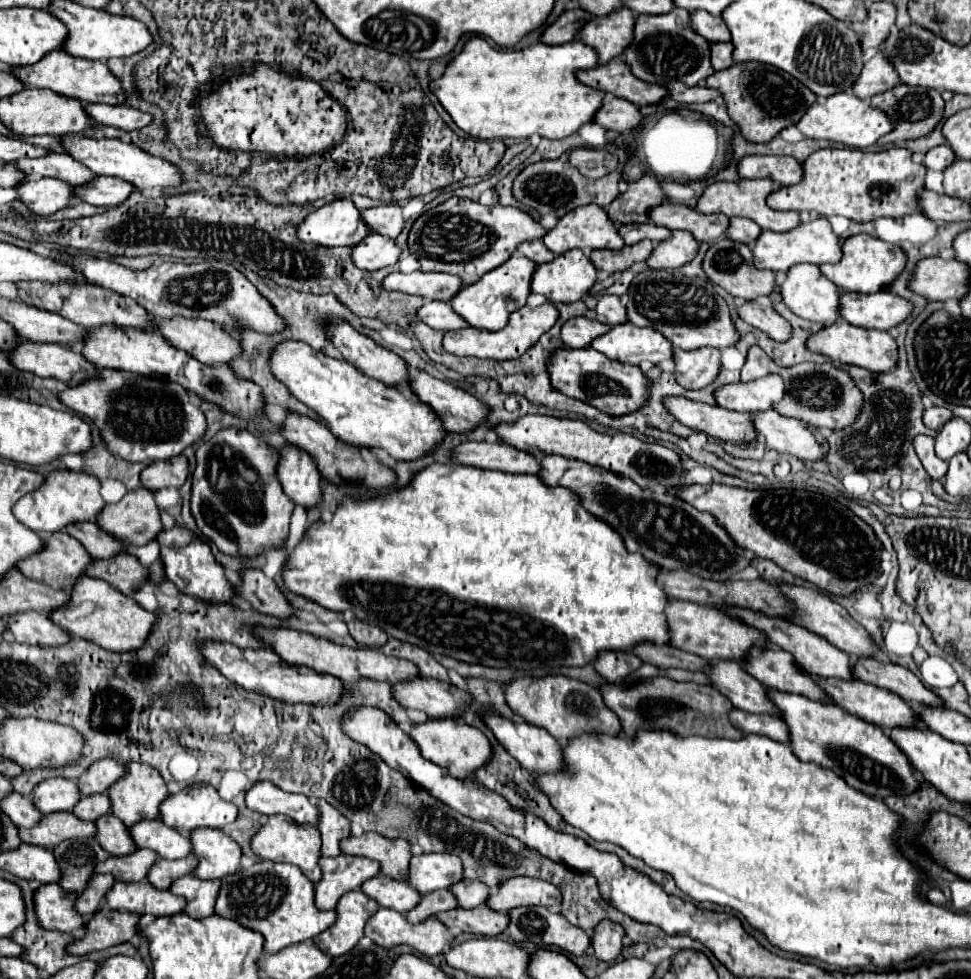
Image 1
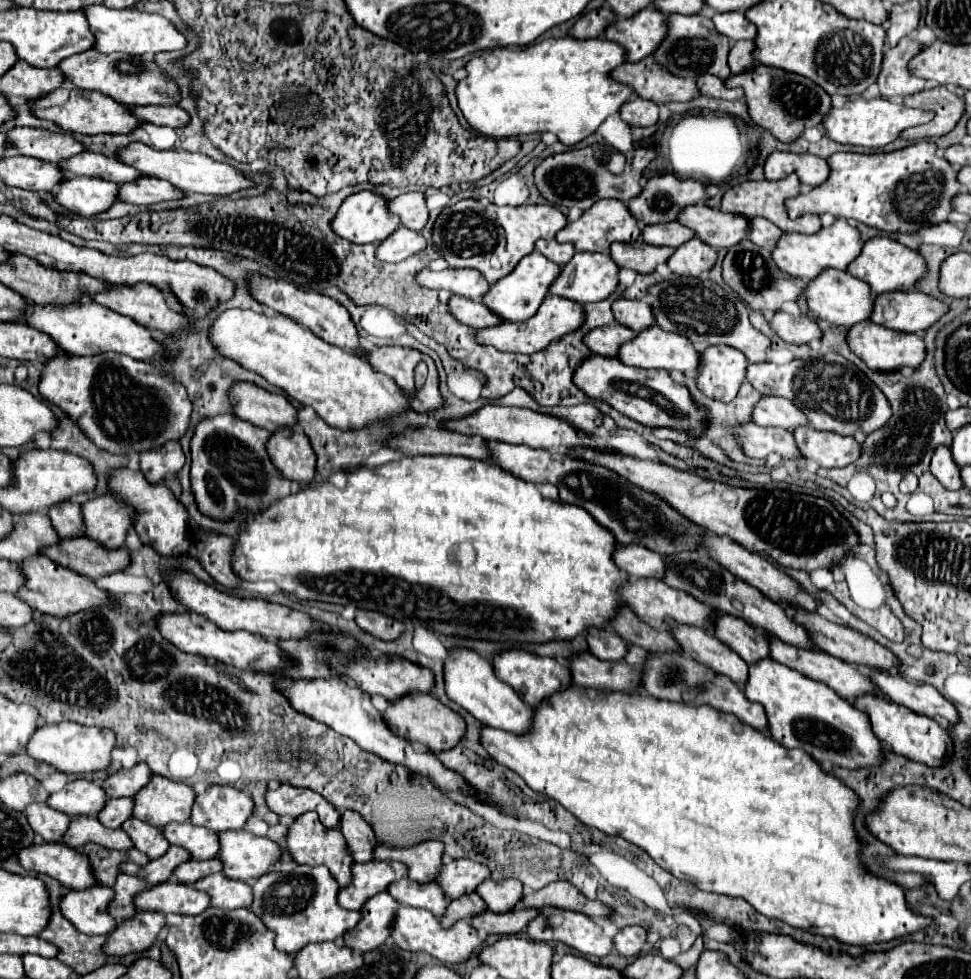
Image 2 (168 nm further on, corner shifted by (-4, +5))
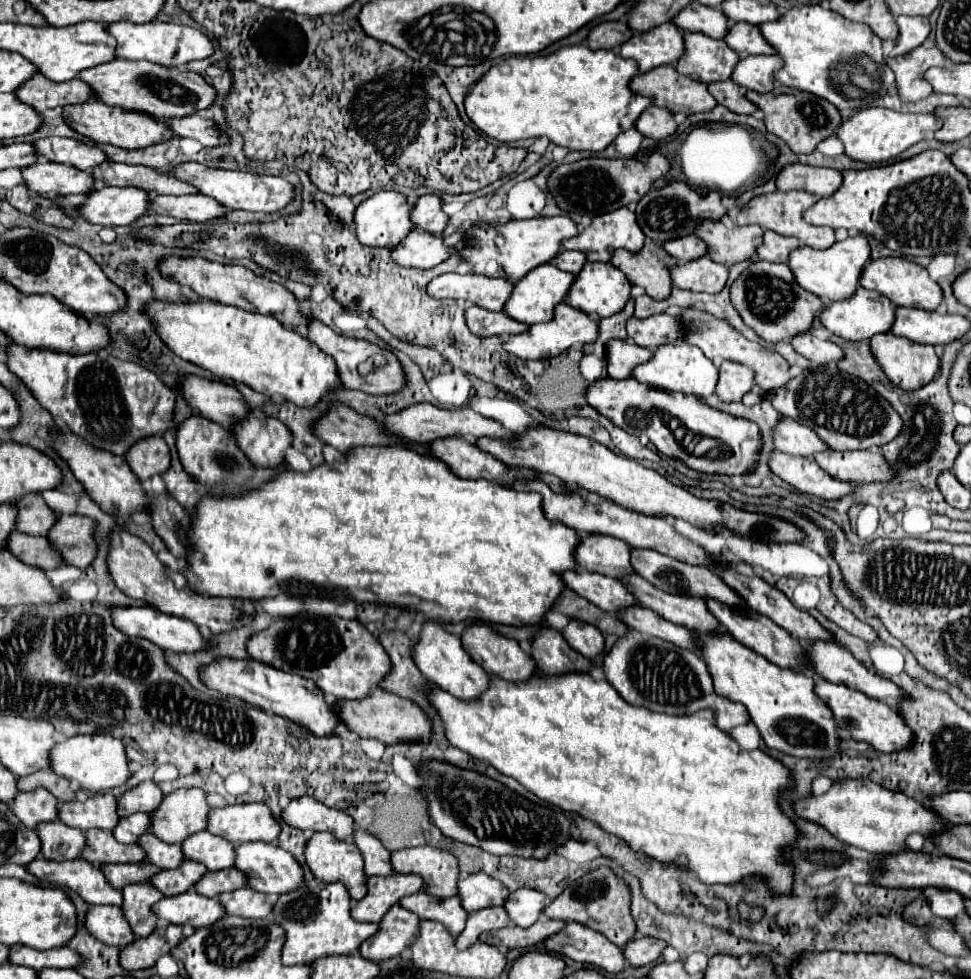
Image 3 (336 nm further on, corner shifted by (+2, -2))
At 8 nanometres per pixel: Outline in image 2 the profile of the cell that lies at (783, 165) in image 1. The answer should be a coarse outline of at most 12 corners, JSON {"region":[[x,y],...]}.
{"region":[[772,152],[764,164],[766,180],[796,174],[806,186],[828,178],[824,158]]}

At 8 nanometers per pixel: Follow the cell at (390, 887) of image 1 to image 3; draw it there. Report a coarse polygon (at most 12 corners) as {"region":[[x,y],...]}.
{"region":[[424,891],[400,905],[420,919],[442,923],[454,937],[470,915],[460,897],[436,899]]}

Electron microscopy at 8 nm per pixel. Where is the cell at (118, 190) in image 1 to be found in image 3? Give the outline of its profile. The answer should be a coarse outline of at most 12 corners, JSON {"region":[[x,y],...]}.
{"region":[[202,193],[150,195],[150,211],[192,223],[228,215],[224,205]]}

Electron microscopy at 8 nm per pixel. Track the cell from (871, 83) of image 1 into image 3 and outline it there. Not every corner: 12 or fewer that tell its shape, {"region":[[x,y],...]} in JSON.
{"region":[[918,47],[888,59],[902,101],[932,95],[922,77],[930,67],[948,65],[938,47]]}

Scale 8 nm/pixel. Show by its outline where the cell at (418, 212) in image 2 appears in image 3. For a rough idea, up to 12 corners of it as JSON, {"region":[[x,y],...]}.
{"region":[[422,195],[414,203],[416,229],[440,235],[448,215],[440,197]]}

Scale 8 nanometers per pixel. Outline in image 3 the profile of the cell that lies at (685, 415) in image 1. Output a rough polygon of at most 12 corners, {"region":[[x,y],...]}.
{"region":[[776,451],[770,469],[796,491],[824,501],[854,493],[814,459]]}

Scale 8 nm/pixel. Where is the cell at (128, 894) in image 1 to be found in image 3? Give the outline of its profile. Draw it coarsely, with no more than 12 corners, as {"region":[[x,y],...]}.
{"region":[[194,889],[164,897],[154,913],[174,925],[206,927],[226,915]]}

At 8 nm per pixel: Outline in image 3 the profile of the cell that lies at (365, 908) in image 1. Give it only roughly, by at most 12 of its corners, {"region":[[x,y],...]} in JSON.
{"region":[[394,905],[362,943],[376,963],[398,957],[418,937],[418,915]]}

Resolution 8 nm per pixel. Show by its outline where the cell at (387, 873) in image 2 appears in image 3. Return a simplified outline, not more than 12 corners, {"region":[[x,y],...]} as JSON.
{"region":[[418,875],[370,877],[352,907],[356,921],[380,923],[402,897],[422,891]]}

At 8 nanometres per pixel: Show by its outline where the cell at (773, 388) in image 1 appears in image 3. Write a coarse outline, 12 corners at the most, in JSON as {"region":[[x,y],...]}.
{"region":[[788,417],[774,429],[782,453],[812,457],[828,449],[814,429]]}

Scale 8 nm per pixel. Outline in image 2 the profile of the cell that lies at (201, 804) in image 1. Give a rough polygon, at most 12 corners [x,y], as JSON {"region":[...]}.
{"region":[[232,786],[196,796],[190,822],[212,832],[240,830],[254,802]]}

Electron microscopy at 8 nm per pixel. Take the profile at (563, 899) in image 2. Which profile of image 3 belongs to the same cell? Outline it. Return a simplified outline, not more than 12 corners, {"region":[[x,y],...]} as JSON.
{"region":[[598,867],[544,909],[624,949],[636,933],[630,887]]}

